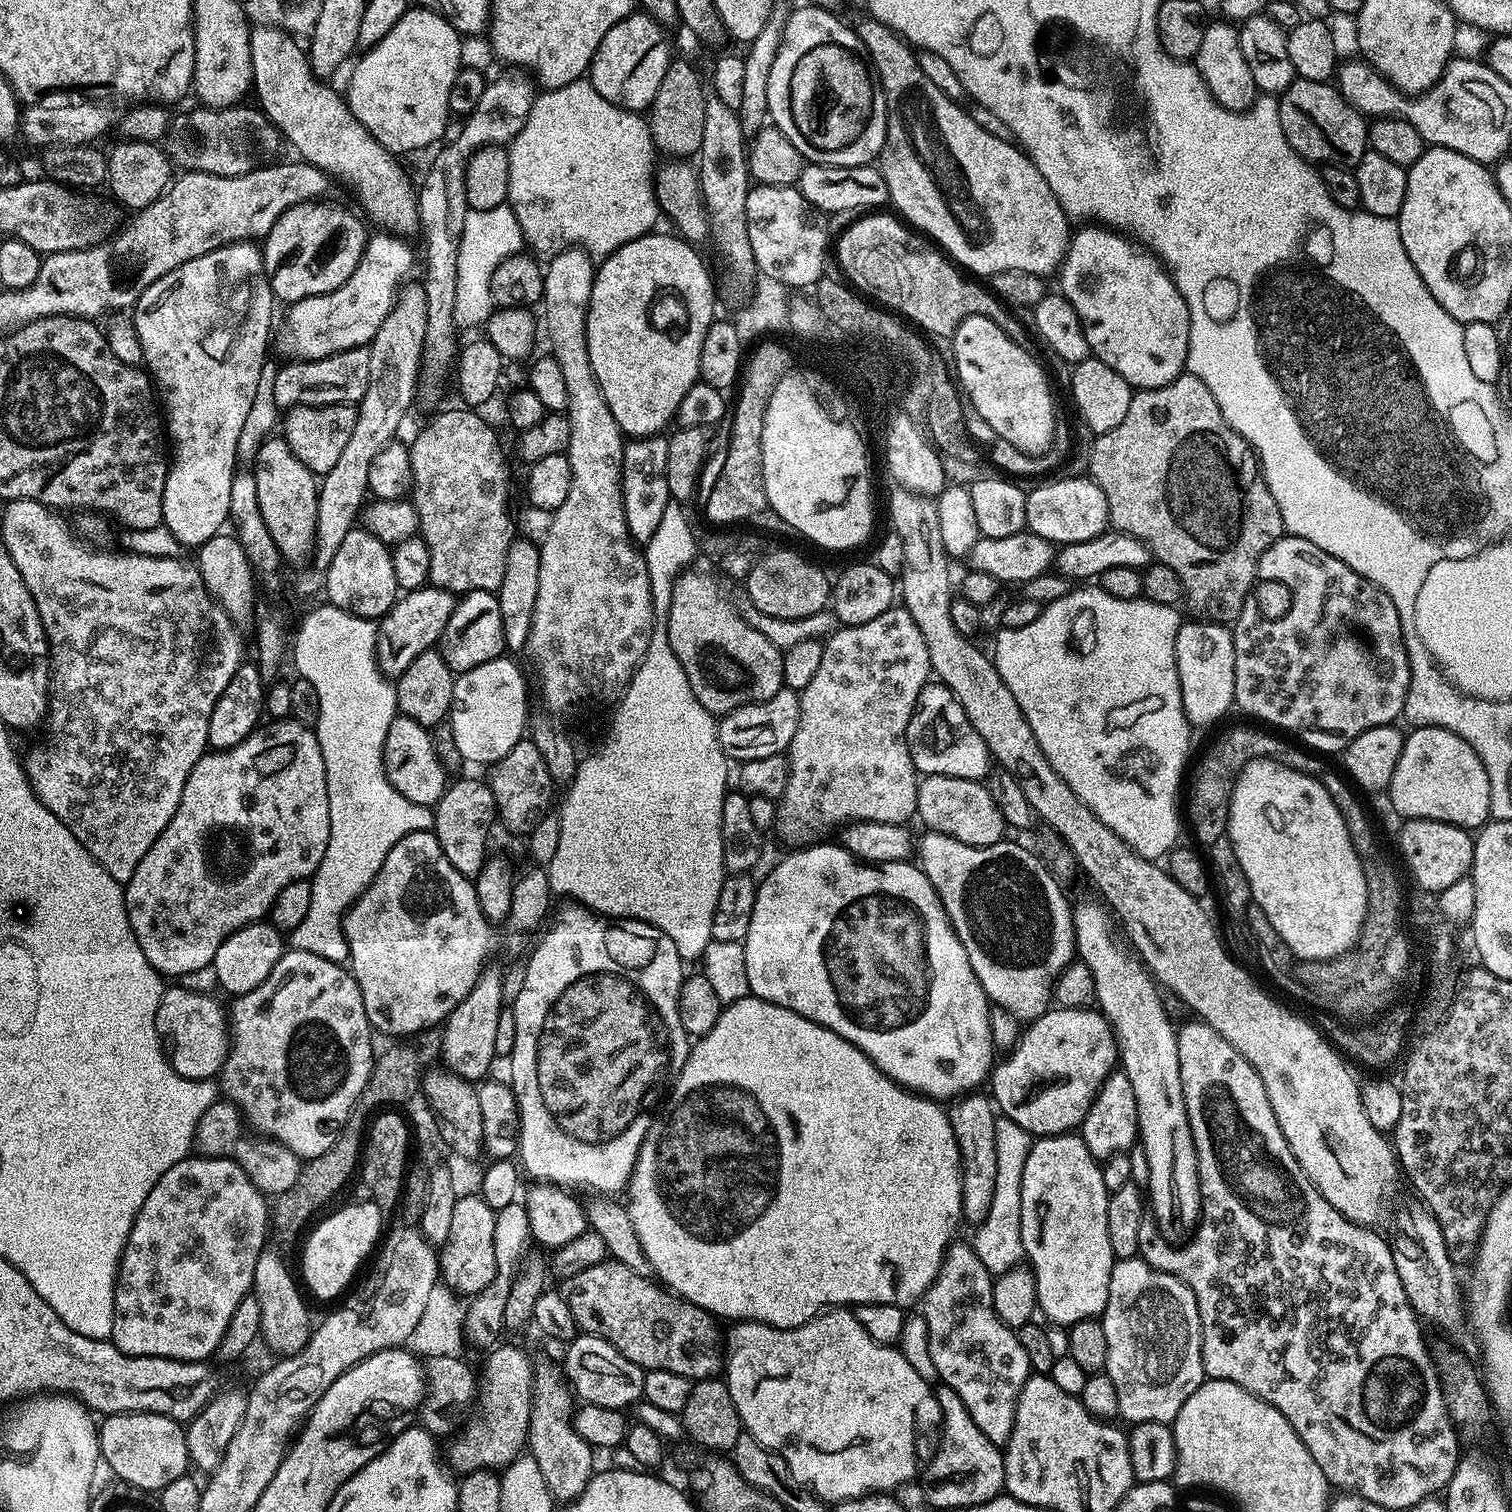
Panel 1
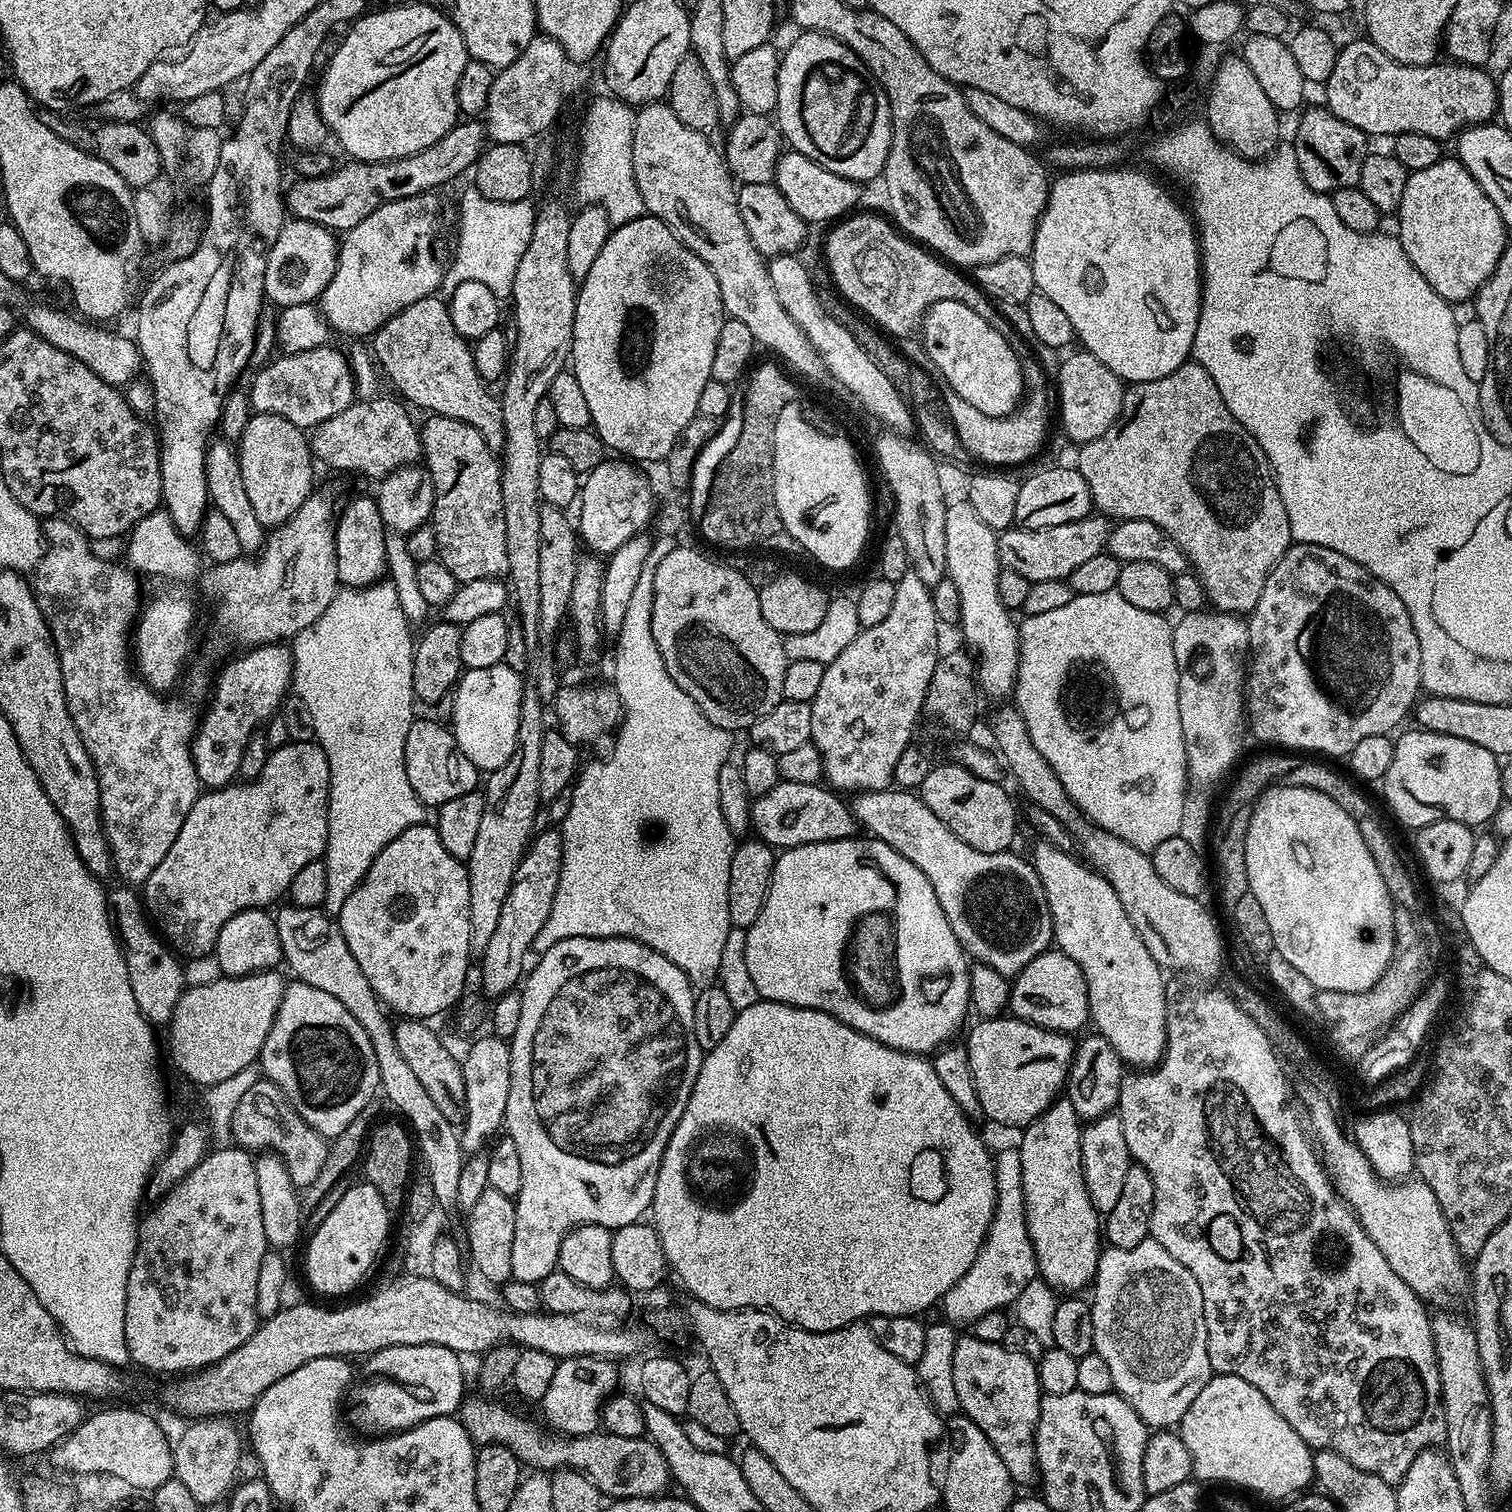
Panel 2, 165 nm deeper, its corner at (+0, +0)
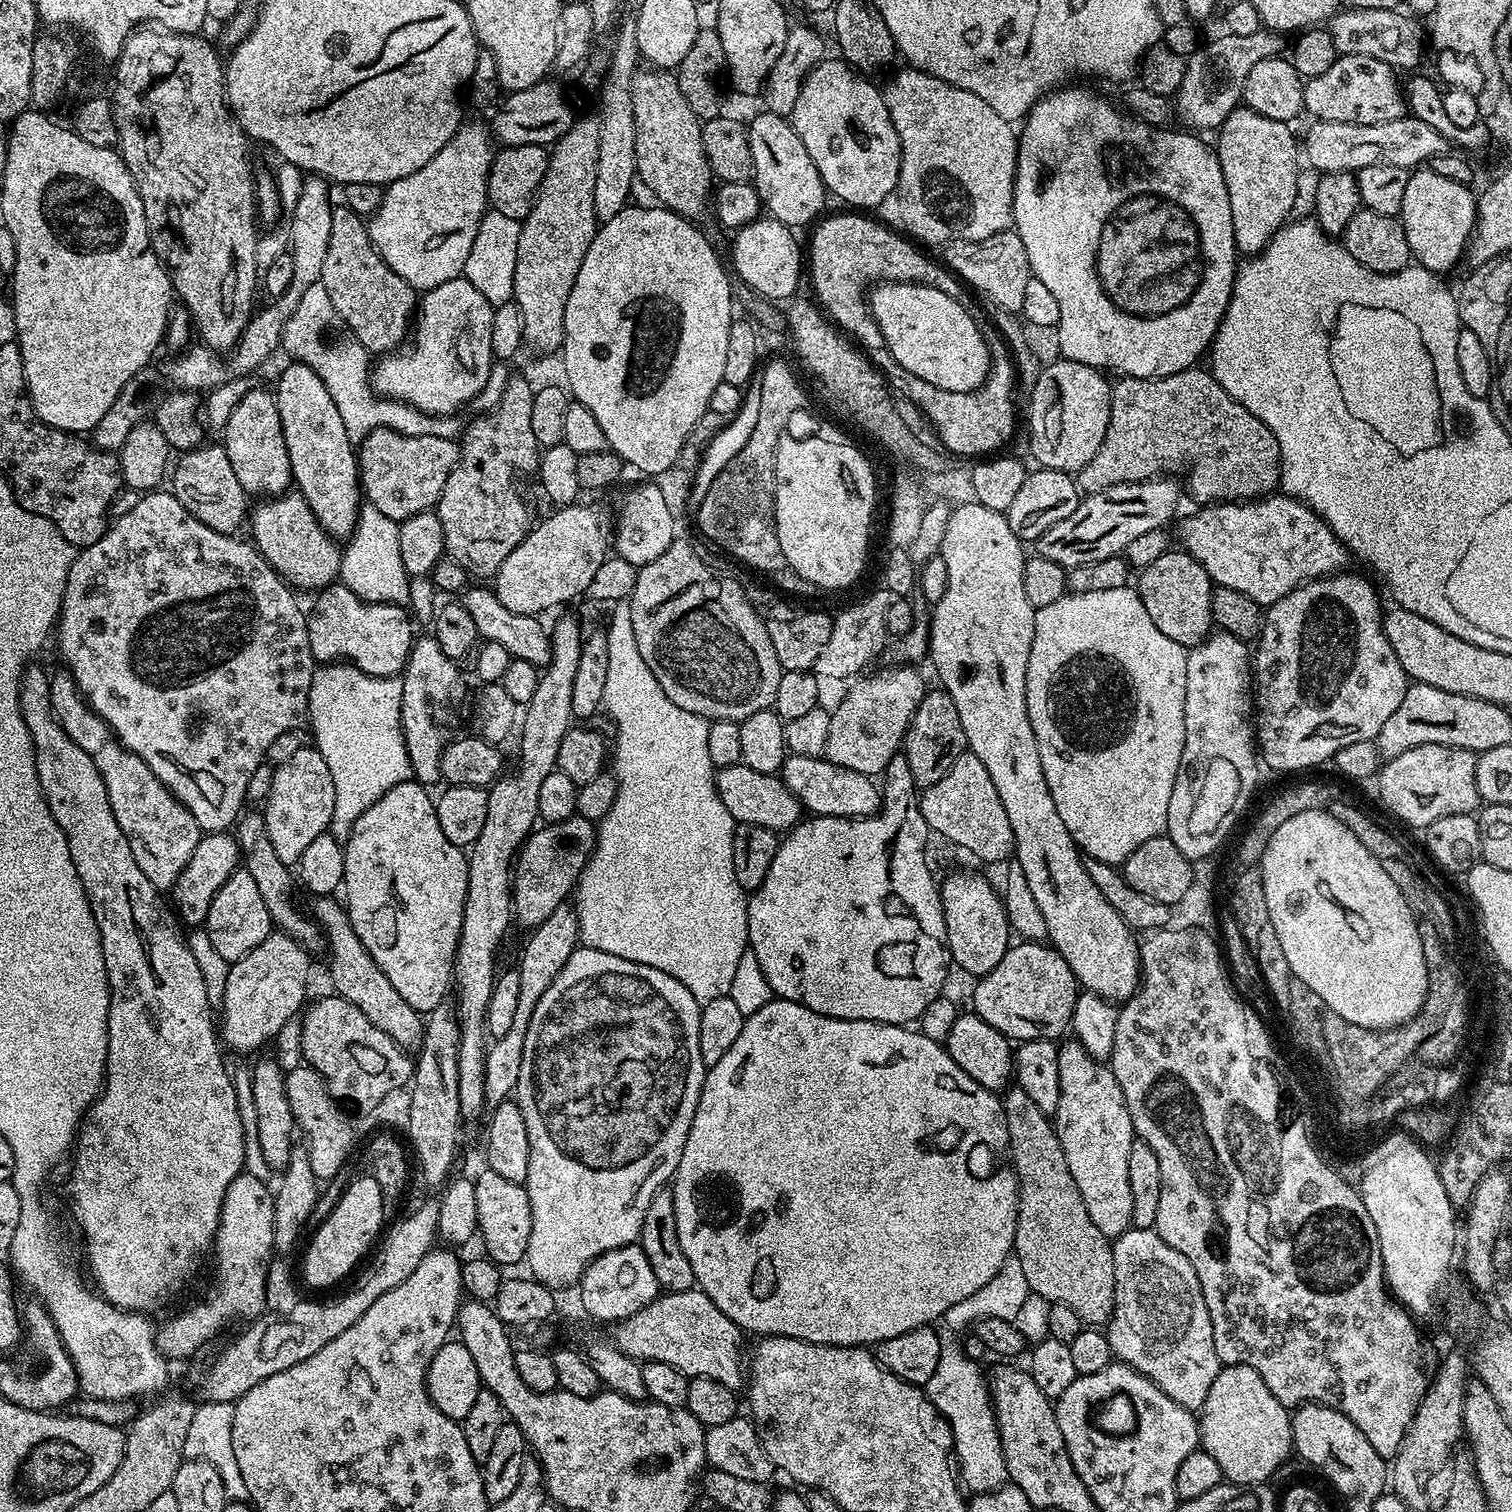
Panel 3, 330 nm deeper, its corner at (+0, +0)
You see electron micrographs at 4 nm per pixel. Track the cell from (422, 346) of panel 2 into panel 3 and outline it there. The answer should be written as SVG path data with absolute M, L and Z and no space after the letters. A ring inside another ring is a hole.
M347 206L333 207L330 218L330 246L322 265L320 283L326 288L339 323L352 331L351 339L369 354L395 352L405 343L410 321L418 307L417 289L411 288L376 252L368 237L365 217Z

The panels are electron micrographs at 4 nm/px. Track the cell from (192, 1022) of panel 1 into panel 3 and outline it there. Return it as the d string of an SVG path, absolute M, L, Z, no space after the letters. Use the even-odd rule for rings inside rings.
M276 930L262 946L254 946L250 954L229 967L225 996L218 1007L218 1032L227 1047L229 1044L236 1052L252 1052L274 1039L295 1018L296 1011L298 1016L308 992L308 957L307 948Z

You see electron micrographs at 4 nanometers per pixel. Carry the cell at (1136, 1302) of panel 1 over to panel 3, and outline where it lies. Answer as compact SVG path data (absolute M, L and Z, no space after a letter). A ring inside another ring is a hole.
M1129 1227L1127 1232L1115 1237L1114 1254L1114 1310L1106 1325L1106 1335L1113 1357L1121 1364L1130 1365L1170 1397L1178 1406L1199 1410L1204 1407L1206 1394L1214 1386L1222 1367L1214 1350L1214 1330L1206 1298L1194 1274L1194 1266L1174 1246L1162 1242L1155 1228Z

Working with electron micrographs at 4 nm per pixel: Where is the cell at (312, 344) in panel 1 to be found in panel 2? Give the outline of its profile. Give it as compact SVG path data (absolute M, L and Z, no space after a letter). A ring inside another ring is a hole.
M436 192L386 202L358 226L343 233L336 253L336 273L320 296L318 309L333 333L371 337L394 314L441 287L445 269L436 261L440 200Z

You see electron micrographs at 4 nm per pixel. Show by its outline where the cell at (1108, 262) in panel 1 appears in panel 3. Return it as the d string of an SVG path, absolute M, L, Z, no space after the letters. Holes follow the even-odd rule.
M1061 86L1047 93L1041 100L1033 104L1026 119L1023 121L1022 127L1018 132L1018 143L1016 146L1016 185L1014 186L1014 206L1012 207L1012 222L1014 231L1020 235L1022 242L1026 245L1026 254L1030 258L1030 266L1032 274L1038 278L1038 282L1044 283L1048 289L1054 293L1054 298L1058 301L1060 318L1056 323L1054 335L1056 335L1056 344L1060 347L1059 355L1066 360L1074 362L1082 362L1086 366L1097 370L1109 370L1120 372L1121 377L1133 376L1134 378L1150 378L1156 376L1169 376L1170 374L1178 374L1182 370L1193 367L1197 363L1196 360L1200 355L1209 351L1212 339L1216 336L1216 331L1220 325L1220 320L1224 316L1226 306L1232 297L1232 283L1236 277L1236 269L1238 267L1238 253L1236 251L1236 239L1234 238L1234 222L1230 214L1230 194L1226 194L1226 178L1222 178L1222 166L1218 162L1215 151L1211 147L1208 148L1199 140L1199 135L1193 134L1188 130L1182 132L1171 132L1171 127L1157 126L1148 124L1145 120L1137 120L1135 116L1129 114L1123 107L1111 104L1104 96L1099 96L1092 88L1072 88L1073 86Z

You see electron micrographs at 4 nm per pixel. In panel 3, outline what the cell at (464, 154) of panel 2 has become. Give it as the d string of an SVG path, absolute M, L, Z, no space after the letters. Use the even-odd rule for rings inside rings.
M545 78L526 90L507 93L499 101L496 110L492 120L490 119L490 131L495 143L505 148L531 144L551 146L560 140L562 134L566 134L566 130L570 130L570 126L578 119L577 113L572 113L572 104L568 101L567 94L552 78Z

